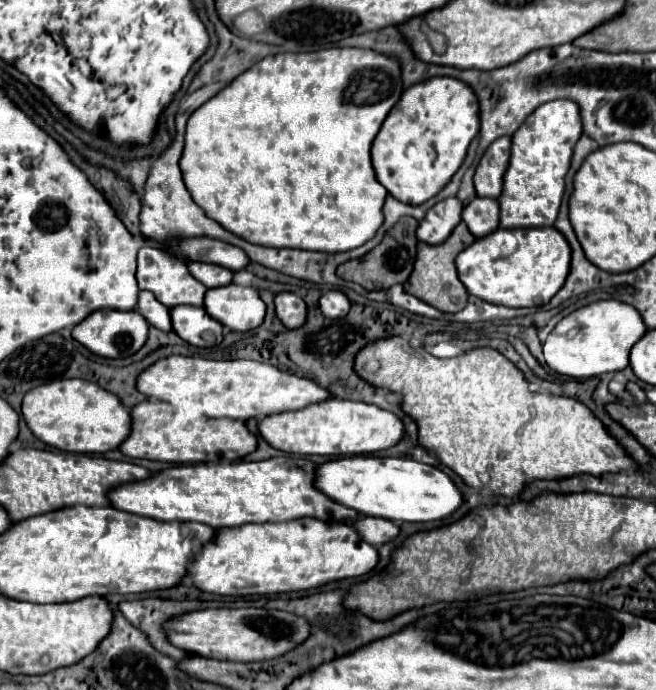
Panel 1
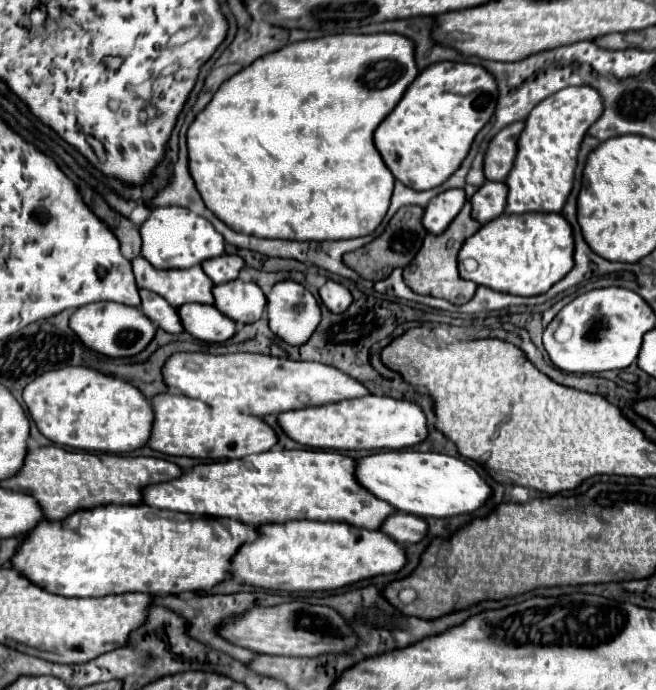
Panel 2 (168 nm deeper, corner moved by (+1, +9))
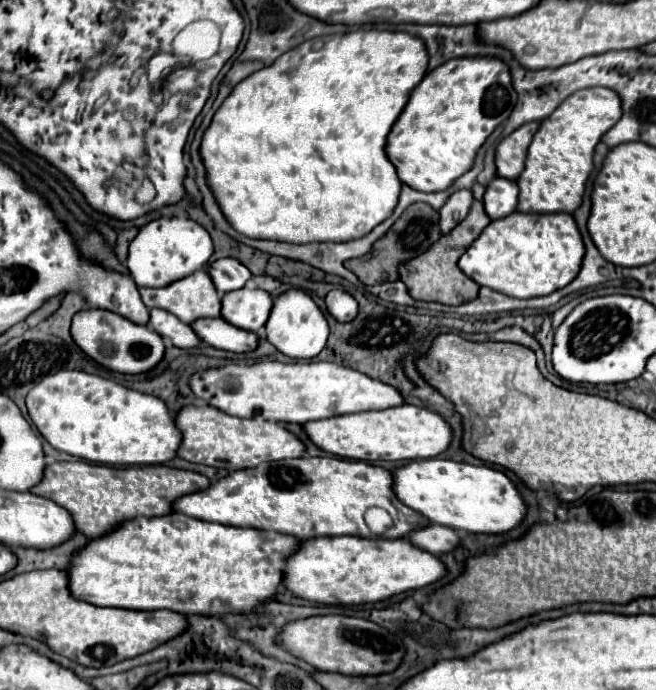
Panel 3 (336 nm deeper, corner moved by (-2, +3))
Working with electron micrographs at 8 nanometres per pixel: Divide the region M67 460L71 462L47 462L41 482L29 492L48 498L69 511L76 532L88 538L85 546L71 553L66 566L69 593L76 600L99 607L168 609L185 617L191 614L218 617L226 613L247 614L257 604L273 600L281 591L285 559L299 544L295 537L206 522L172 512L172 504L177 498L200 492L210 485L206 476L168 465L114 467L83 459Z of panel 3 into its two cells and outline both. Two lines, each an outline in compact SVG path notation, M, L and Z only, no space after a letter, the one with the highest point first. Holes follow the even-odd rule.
M83 459L67 460L71 462L47 462L41 482L29 492L48 498L69 511L76 532L88 539L98 538L136 516L151 518L170 514L177 498L200 492L210 485L206 476L168 465L114 467Z
M172 512L165 516L136 516L121 523L73 553L66 566L68 589L76 600L99 607L129 610L168 609L180 614L218 617L226 613L247 614L257 604L273 600L281 591L285 559L298 547L299 541L274 531L227 526L190 518Z

